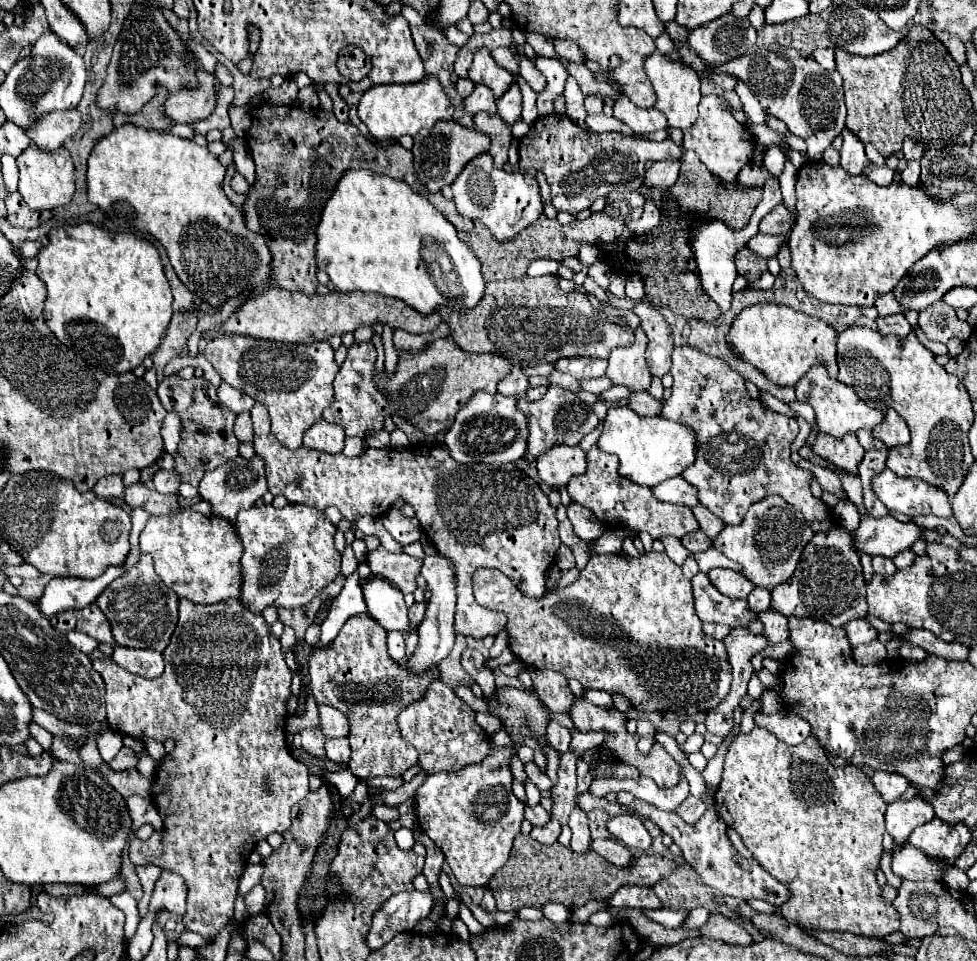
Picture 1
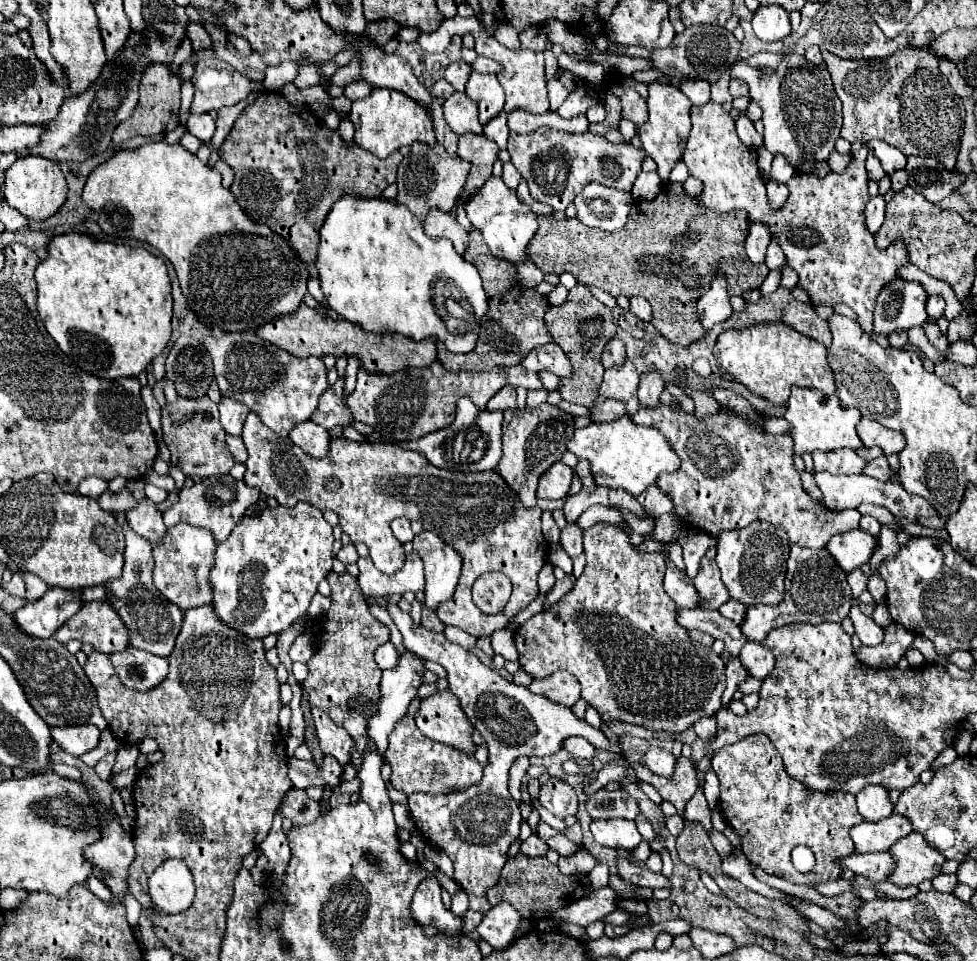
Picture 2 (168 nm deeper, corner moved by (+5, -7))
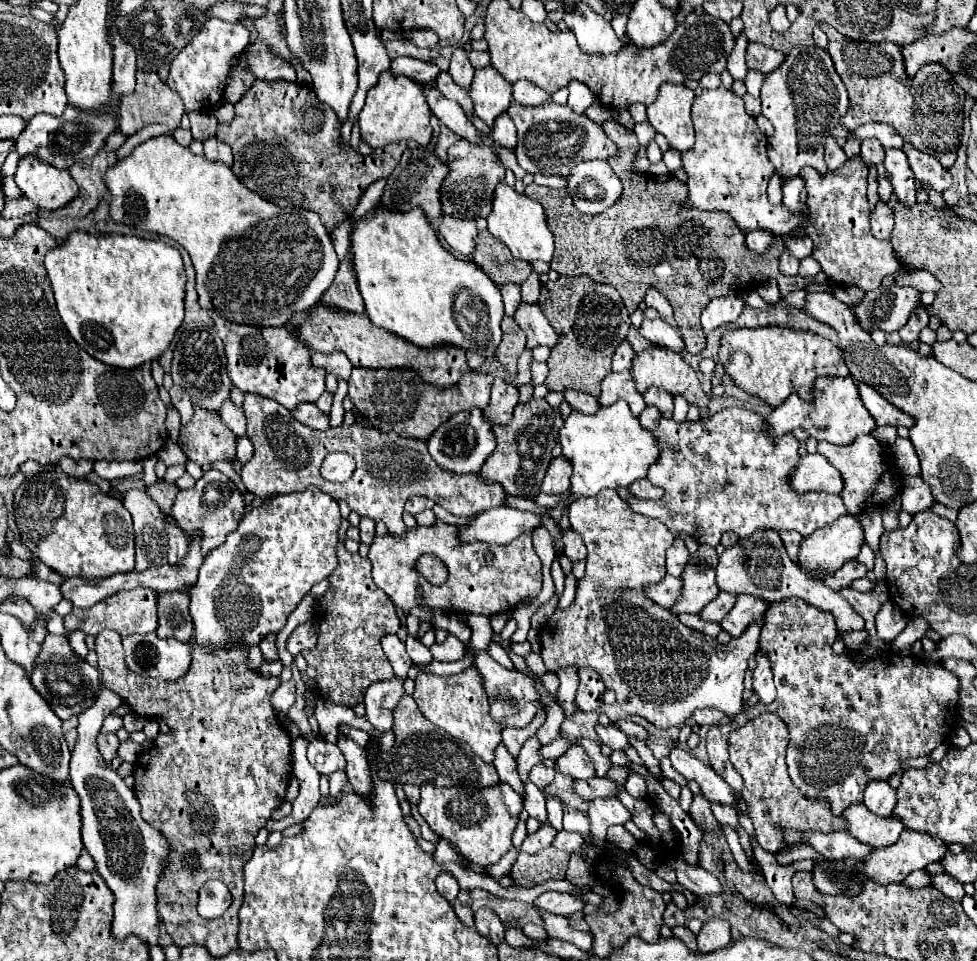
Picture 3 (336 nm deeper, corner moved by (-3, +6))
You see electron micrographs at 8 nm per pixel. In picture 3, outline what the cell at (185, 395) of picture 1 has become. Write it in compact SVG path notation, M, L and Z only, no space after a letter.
M194 406L192 420L182 426L178 444L198 466L208 466L216 460L232 460L236 456L234 434L222 424L216 412L200 406Z

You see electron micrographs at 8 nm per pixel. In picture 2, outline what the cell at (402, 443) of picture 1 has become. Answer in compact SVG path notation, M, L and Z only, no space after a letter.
M462 397L456 403L456 419L452 425L448 425L436 433L428 433L426 437L422 437L418 441L397 442L396 445L402 449L424 453L428 457L428 461L440 469L464 471L464 473L490 471L490 469L496 469L496 465L500 461L500 453L502 453L502 449L500 449L502 421L504 421L504 411L488 411L488 409L480 411L468 397Z

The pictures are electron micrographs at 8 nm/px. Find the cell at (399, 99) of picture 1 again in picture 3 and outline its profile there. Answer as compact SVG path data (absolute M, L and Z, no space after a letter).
M390 72L380 74L378 84L368 90L366 104L360 112L360 134L362 140L372 148L400 140L414 140L420 146L426 146L432 138L432 126L430 126L430 108L426 104L422 88L406 76L394 76Z

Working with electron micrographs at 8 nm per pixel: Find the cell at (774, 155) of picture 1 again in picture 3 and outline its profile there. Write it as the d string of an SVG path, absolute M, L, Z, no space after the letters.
M800 176L790 178L782 184L784 192L784 206L790 212L804 212L804 200L806 200L806 190L804 190L804 180Z

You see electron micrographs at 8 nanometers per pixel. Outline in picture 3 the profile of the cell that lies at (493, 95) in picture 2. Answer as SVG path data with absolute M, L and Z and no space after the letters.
M492 66L476 70L470 86L474 114L486 124L494 126L494 120L508 110L512 100L512 84L508 84Z

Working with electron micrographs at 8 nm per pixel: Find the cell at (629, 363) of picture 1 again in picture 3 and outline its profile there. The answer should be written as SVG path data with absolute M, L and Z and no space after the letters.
M610 372L602 380L602 394L598 396L598 404L610 406L620 398L628 402L634 416L640 416L640 412L646 408L646 402L642 394L636 390L630 372Z

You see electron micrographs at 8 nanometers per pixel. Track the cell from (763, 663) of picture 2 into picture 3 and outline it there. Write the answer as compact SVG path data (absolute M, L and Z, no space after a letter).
M756 654L756 668L752 670L752 682L754 682L754 692L758 696L760 704L770 704L776 698L776 686L772 680L772 670L770 662L764 654Z

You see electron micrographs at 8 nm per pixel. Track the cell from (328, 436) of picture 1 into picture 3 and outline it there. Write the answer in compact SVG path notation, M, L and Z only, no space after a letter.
M300 404L292 410L292 416L306 424L312 430L326 430L328 428L328 416L324 416L314 404Z

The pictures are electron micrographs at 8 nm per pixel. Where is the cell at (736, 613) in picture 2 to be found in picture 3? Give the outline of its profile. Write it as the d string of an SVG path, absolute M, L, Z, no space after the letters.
M720 592L702 612L700 612L700 618L706 620L706 622L714 622L714 624L720 624L722 618L732 610L736 602L736 594L728 594L728 592Z

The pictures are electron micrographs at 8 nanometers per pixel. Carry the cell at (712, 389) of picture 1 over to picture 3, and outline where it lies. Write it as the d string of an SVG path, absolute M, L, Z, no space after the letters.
M648 406L638 418L644 430L652 432L660 442L660 460L648 468L648 480L664 490L664 496L656 502L640 502L630 506L636 512L644 512L648 518L656 518L678 538L680 534L692 536L698 544L718 546L724 532L738 534L740 540L752 536L754 530L774 528L774 530L796 530L802 536L832 524L846 514L846 506L840 496L824 492L796 494L788 486L788 476L798 464L798 440L794 434L784 434L782 438L770 438L764 434L764 418L746 408L726 408L718 414L698 420L698 422L674 422L664 418L656 408Z

